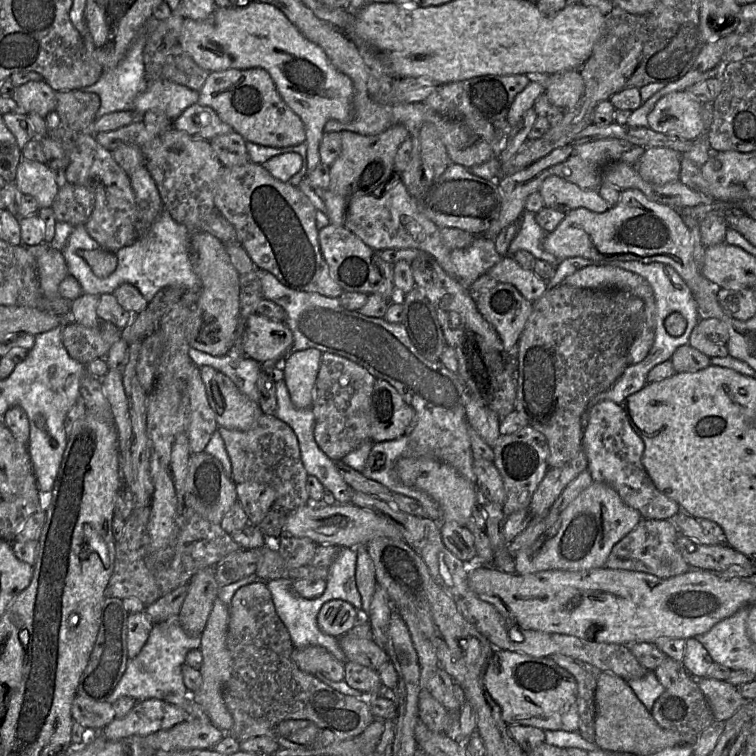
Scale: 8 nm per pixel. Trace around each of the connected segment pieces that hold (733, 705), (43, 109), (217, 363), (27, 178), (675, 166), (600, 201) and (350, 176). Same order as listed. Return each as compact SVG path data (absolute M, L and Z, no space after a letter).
M702 678L697 683L716 721L726 722L744 704L738 689L727 681Z
M29 81L16 88L13 97L16 99L19 110L25 113L34 112L45 116L56 110L57 92L51 86L42 81Z
M193 347L189 348L189 357L199 368L207 365L225 374L244 395L256 403L259 403L257 380L260 373L269 367L281 367L285 359L260 363L234 351L224 356L216 357Z
M24 158L18 164L15 182L23 195L36 199L40 209L51 207L59 190L55 171L45 163Z
M647 148L634 166L645 181L664 185L679 179L681 155L670 148Z
M558 176L546 178L539 191L545 208L569 212L577 208L586 208L590 211L603 213L609 205L598 190L583 189Z
M400 124L376 135L361 135L347 130L339 133L342 139L342 150L338 158L330 165L328 190L347 199L372 194L373 190L394 171L396 152L402 142L409 137L407 128Z

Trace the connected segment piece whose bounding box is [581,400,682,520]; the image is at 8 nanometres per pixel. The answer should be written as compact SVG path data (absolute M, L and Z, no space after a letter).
M603 400L582 414L582 449L588 460L587 469L594 482L602 482L617 491L622 501L638 510L643 519L673 519L682 509L677 502L660 492L642 463L645 444L642 438L631 427L624 409L611 400Z

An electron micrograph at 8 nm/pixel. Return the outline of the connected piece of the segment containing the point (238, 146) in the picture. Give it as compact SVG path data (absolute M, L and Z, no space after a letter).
M235 131L215 136L209 143L223 167L241 166L250 161L246 141Z

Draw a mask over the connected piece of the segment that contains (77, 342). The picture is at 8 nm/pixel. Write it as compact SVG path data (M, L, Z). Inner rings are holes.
M104 320L92 328L68 323L62 332L62 342L72 359L87 365L95 359L105 359L113 344L122 338L121 330Z

